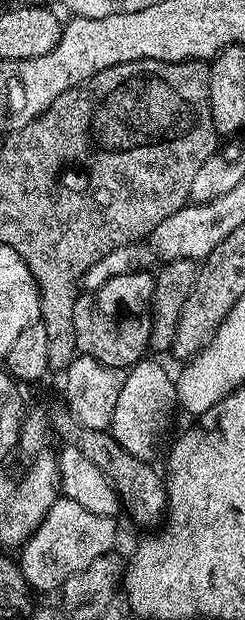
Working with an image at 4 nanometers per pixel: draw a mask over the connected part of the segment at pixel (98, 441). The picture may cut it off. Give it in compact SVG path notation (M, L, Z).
M67 411L56 414L53 412L50 417L50 425L55 432L57 429L65 437L63 440L67 444L78 447L78 451L82 451L82 455L86 455L86 459L90 459L90 463L94 463L94 467L98 467L98 471L102 471L102 475L106 475L106 479L116 488L116 493L120 496L123 512L132 516L134 524L148 529L144 531L152 531L155 530L152 528L156 524L157 528L165 520L168 511L166 481L161 474L159 477L151 469L153 466L149 462L130 455L114 440L110 432L82 427Z

